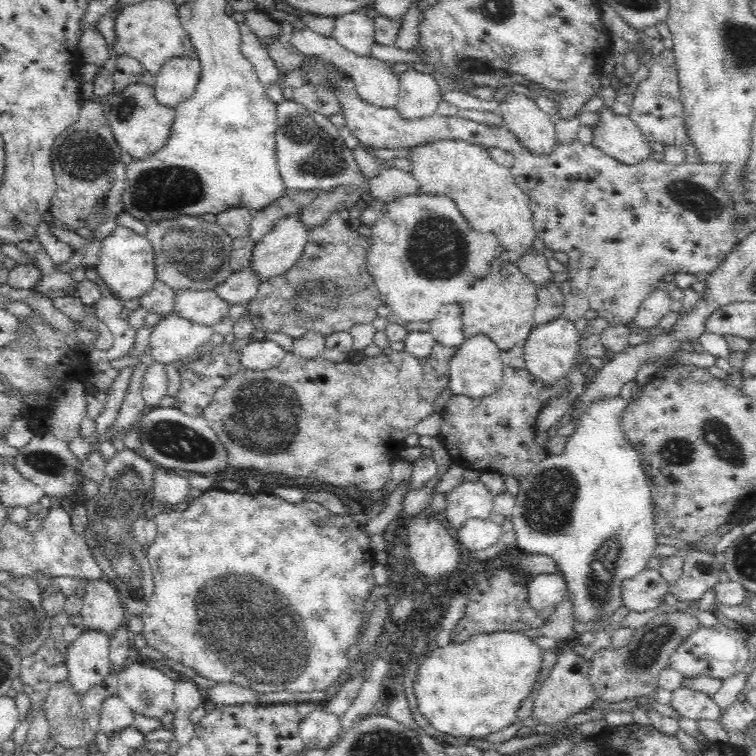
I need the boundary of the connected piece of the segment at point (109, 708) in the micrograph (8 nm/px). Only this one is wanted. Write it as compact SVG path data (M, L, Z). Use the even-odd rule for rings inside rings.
M107 696L102 701L99 731L112 737L132 724L135 712L118 696Z

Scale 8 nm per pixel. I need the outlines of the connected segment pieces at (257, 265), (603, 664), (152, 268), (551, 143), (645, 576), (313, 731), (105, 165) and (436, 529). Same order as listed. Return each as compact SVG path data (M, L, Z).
M299 214L280 218L274 228L255 244L250 269L262 282L285 274L300 260L310 232L310 228L302 224Z
M669 609L634 630L633 637L626 646L596 650L589 663L589 679L595 692L595 700L622 702L647 695L654 699L659 674L669 666L669 658L678 645L682 644L684 637L699 626L693 610L682 612Z
M116 226L110 236L102 240L101 254L97 266L94 267L104 283L110 289L110 295L118 297L127 304L134 298L142 298L157 282L155 252L146 235L140 235L124 226Z
M509 91L499 103L498 113L503 117L506 128L534 154L550 154L556 146L557 138L555 133L554 118L548 113L541 111L535 102L524 95Z
M642 570L638 576L622 584L623 604L632 612L654 610L657 606L664 606L664 596L671 587L659 570Z
M318 708L301 719L299 734L308 749L328 749L342 734L339 716Z
M100 99L82 102L78 120L54 141L53 171L57 189L52 195L49 211L54 225L64 230L83 232L92 208L100 198L107 196L112 187L114 162L120 160L122 152L110 128L106 111Z
M416 514L411 516L410 524L408 524L407 536L407 552L415 564L417 572L430 578L432 582L448 576L450 572L458 568L460 564L460 556L465 554L463 549L458 545L457 540L448 534L448 530L442 525L442 522L432 515L426 517Z

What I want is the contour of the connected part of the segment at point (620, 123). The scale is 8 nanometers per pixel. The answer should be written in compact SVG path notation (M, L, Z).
M605 105L598 113L601 118L592 128L596 148L622 164L638 164L650 158L653 145L628 115L615 115Z

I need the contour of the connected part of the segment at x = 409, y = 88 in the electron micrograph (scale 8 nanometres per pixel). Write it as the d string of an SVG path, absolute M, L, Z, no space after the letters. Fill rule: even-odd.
M408 69L398 77L400 88L396 109L402 118L416 120L437 112L442 98L440 87L432 75Z

